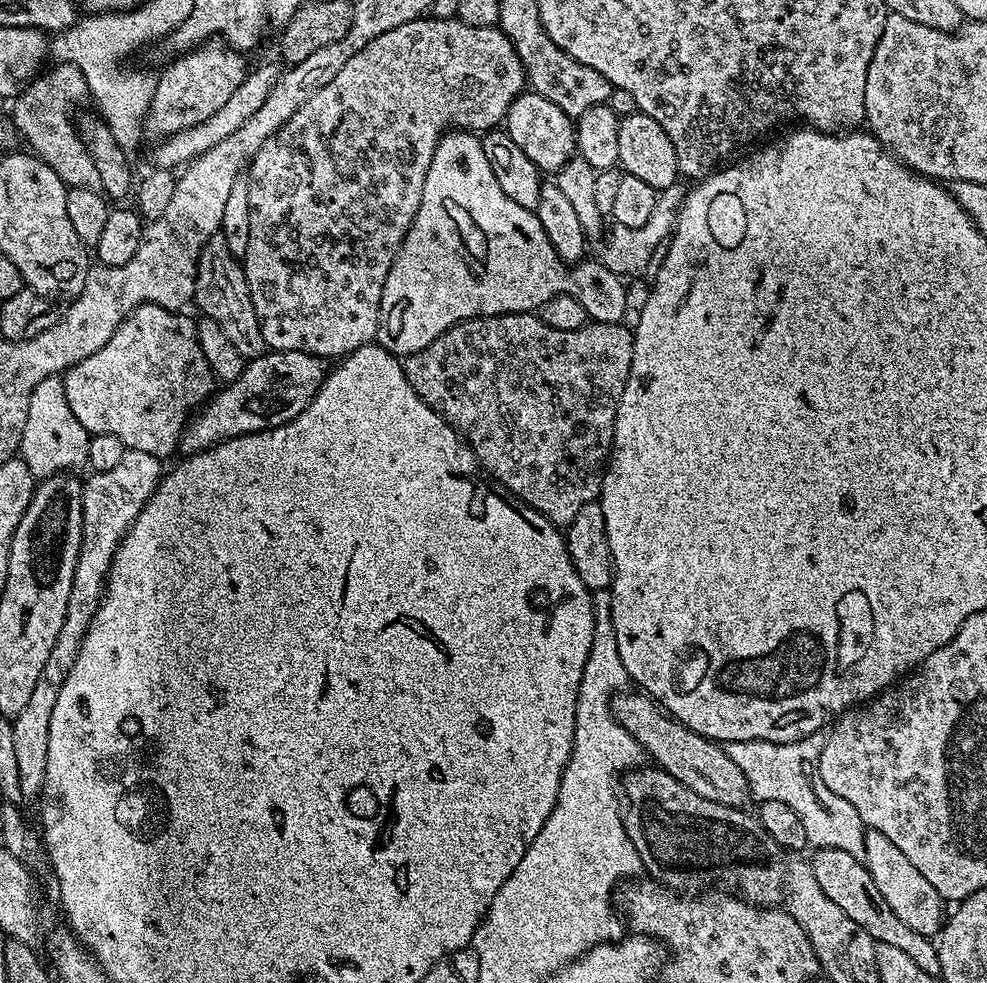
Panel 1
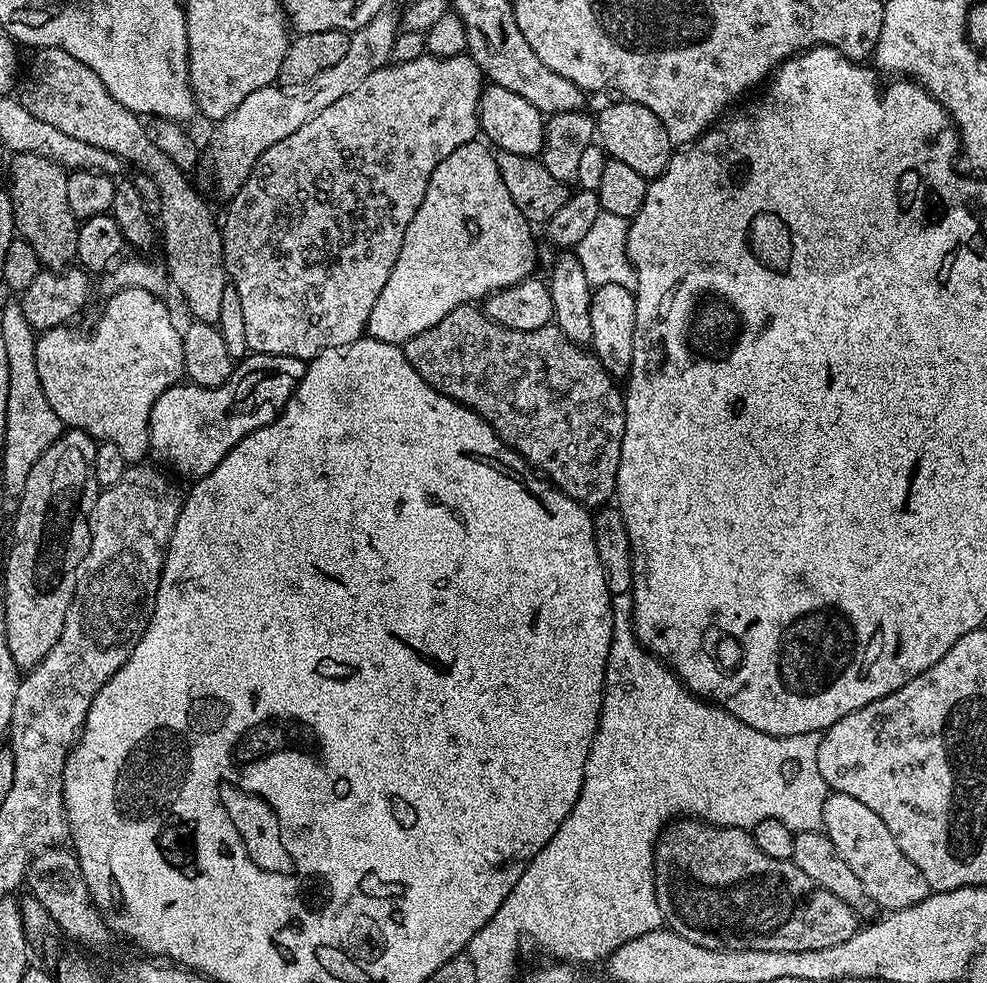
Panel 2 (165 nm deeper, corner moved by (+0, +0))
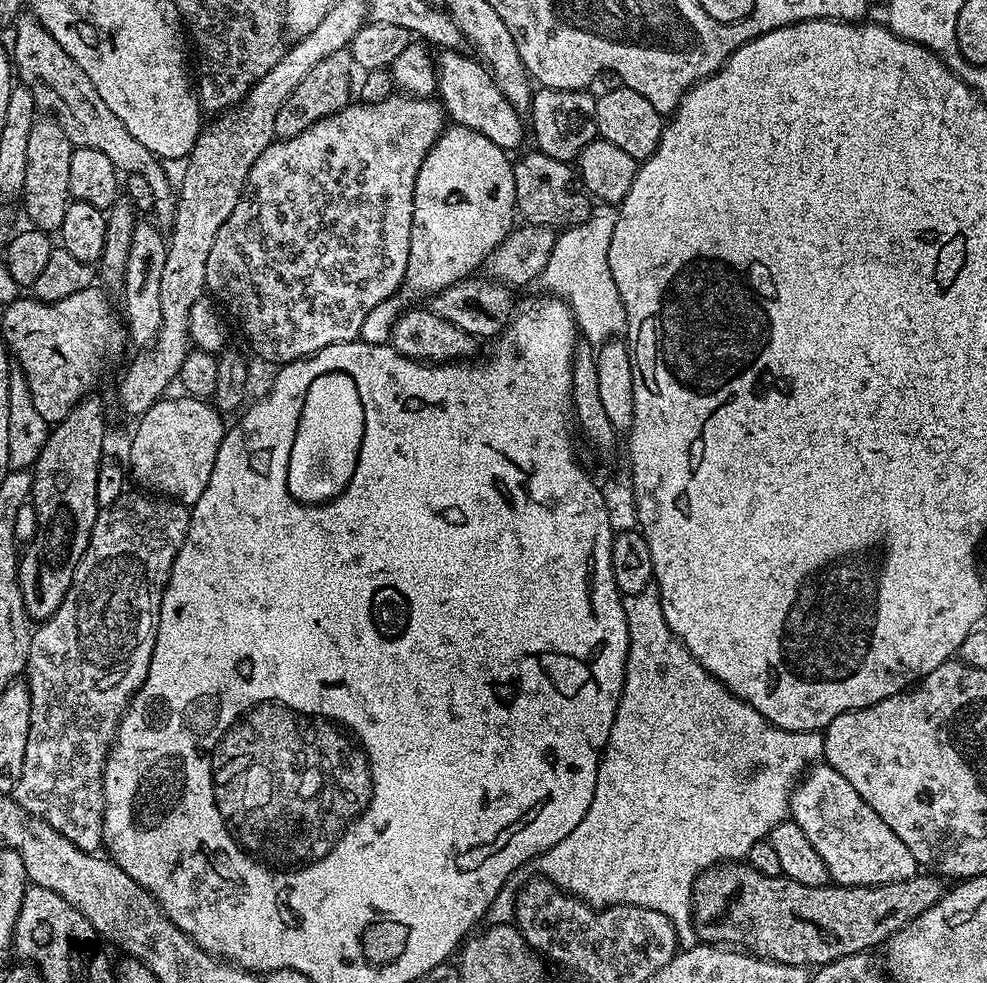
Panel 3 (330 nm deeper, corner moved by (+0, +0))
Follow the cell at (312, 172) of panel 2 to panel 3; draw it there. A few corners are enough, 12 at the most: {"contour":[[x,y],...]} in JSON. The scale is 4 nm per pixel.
{"contour":[[432,98],[272,141],[205,289],[264,360],[405,283]]}

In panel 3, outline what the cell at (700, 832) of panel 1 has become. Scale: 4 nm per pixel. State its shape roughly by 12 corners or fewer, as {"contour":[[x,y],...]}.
{"contour":[[747,862],[696,878],[703,943],[819,966],[944,897],[917,874],[802,886]]}

